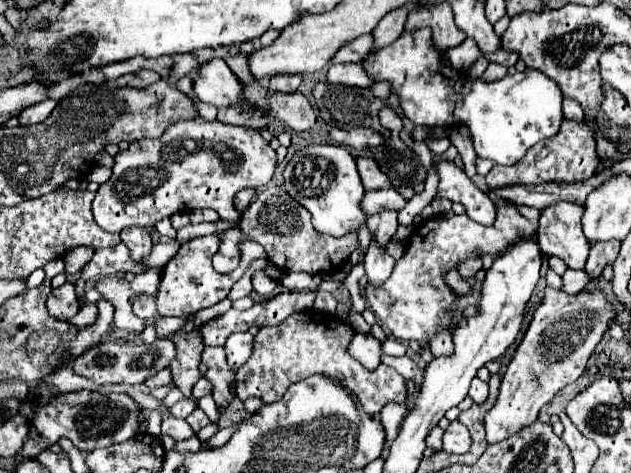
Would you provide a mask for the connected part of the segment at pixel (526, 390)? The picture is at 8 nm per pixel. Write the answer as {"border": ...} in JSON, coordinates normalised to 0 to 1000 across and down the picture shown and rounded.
{"border":[[[880,611],[864,615],[864,632],[845,658],[838,696],[819,729],[803,772],[803,789],[794,801],[791,844],[769,877],[772,941],[807,928],[813,915],[823,915],[851,890],[857,860],[867,856],[892,818],[921,797],[943,729],[962,700],[965,674],[971,674],[971,653],[952,615],[924,615],[918,624],[899,624]]]}

